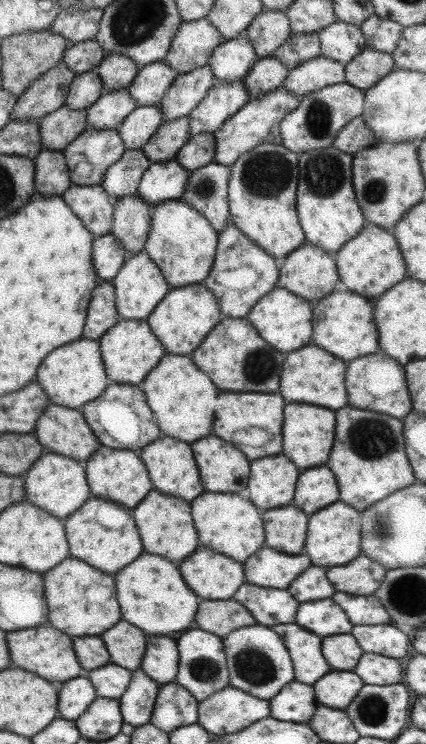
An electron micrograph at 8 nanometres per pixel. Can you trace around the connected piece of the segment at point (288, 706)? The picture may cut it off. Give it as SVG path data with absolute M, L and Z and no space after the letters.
M295 680L285 684L268 700L269 717L281 722L306 723L316 709L313 689Z

